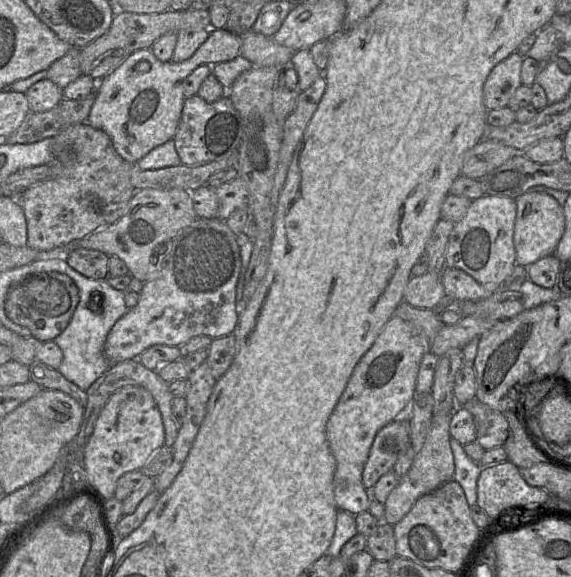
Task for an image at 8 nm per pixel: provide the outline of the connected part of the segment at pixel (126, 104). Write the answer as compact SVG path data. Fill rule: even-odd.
M226 28L210 29L208 39L187 60L162 62L151 49L140 49L131 54L118 68L96 84L96 99L86 123L106 132L118 154L136 164L154 148L174 139L184 107L184 81L200 65L217 64L233 60L241 53L241 37Z

